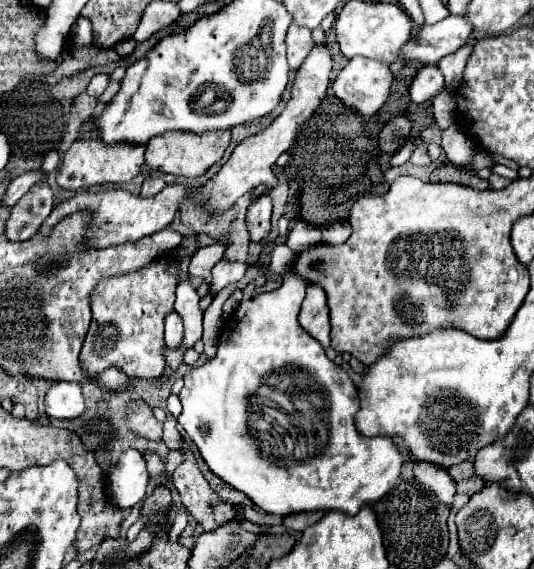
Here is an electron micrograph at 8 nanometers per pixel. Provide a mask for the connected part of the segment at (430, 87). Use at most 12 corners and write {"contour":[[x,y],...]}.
{"contour":[[436,65],[418,71],[410,87],[414,103],[432,101],[444,89]]}

